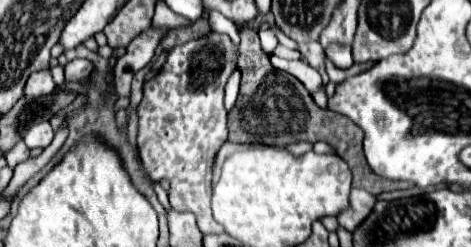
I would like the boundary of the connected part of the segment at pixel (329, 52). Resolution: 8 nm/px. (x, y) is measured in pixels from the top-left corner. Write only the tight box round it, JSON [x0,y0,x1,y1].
[324,44,354,68]

